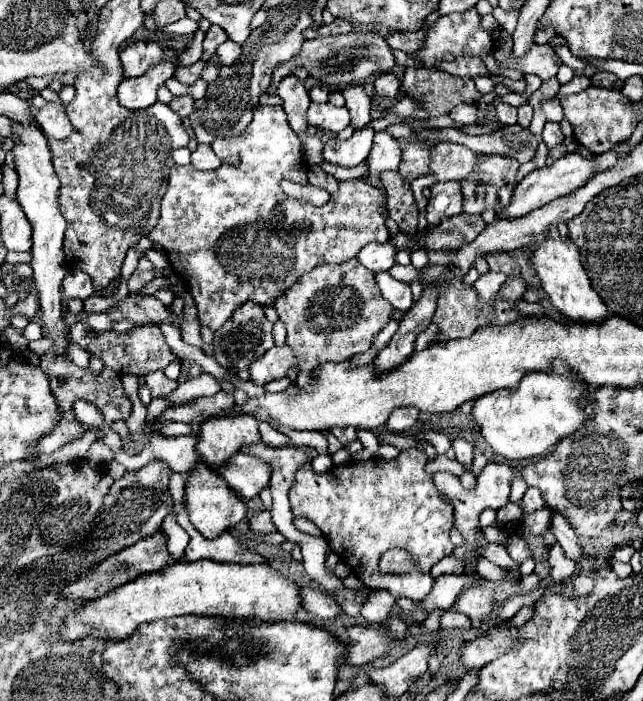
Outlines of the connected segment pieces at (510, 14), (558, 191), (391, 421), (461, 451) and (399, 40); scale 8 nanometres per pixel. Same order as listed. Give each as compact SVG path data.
M496 7L493 9L492 14L497 20L501 29L506 30L509 34L512 34L514 32L519 17L519 11L505 11L500 7Z
M568 152L560 160L556 160L552 166L538 168L538 170L530 172L522 182L518 182L518 186L514 188L512 204L508 206L508 212L504 212L504 216L506 218L518 218L518 216L524 216L532 210L536 210L536 208L542 208L548 202L552 202L560 196L566 196L566 192L572 192L572 190L584 186L594 172L596 172L596 156L594 154L582 156L580 152Z
M402 407L393 410L386 422L390 432L406 432L416 424L416 418L419 416L419 410L414 407Z
M454 440L452 442L452 450L454 450L454 454L456 454L456 460L462 464L462 466L470 466L472 464L472 452L474 452L474 448L472 448L472 444L468 444L466 440Z
M418 30L418 32L394 32L394 34L386 36L386 42L392 48L398 48L398 50L402 50L406 54L412 54L412 52L416 52L424 44L424 38L426 38L426 30Z

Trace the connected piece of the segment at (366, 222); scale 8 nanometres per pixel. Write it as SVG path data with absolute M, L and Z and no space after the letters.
M258 106L254 118L246 130L230 138L216 138L212 142L216 156L228 158L238 156L238 166L222 162L216 170L194 170L188 166L172 166L168 178L168 190L162 198L160 218L156 228L148 234L152 242L158 242L172 270L186 282L188 292L192 294L198 320L202 326L212 330L222 328L222 324L232 316L232 312L246 300L254 300L262 306L272 306L276 298L284 296L286 290L304 274L314 270L320 264L342 264L356 256L360 248L372 242L386 242L390 232L384 226L382 206L386 204L386 192L370 184L360 184L360 180L348 180L339 183L338 192L326 206L312 206L290 198L282 192L280 182L290 180L306 186L306 160L302 152L300 138L288 126L286 114L280 106Z

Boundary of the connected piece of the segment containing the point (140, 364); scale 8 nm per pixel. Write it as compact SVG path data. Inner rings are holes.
M146 324L146 326L136 326L128 332L100 332L96 336L96 340L88 346L88 352L98 356L106 368L112 368L114 372L124 374L134 374L134 376L146 376L148 372L154 370L162 370L166 368L170 362L176 360L176 356L172 354L172 350L168 348L164 334L160 330L160 326L156 324Z

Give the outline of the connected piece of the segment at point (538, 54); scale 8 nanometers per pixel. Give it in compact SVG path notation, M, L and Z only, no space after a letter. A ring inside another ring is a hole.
M534 44L524 58L514 58L514 56L510 56L502 66L518 68L518 70L522 70L524 74L536 74L536 76L540 76L542 80L550 80L550 78L556 76L558 66L562 66L562 60L560 60L560 56L556 54L554 46L550 46L550 44L536 46L536 44Z

